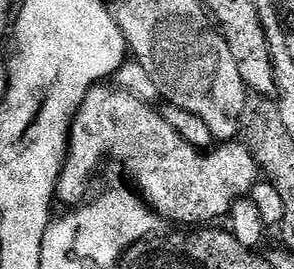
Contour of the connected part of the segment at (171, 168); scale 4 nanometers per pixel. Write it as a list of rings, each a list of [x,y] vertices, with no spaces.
[[[113,83],[94,85],[91,91],[87,91],[79,111],[73,117],[73,126],[69,129],[69,154],[65,157],[65,166],[57,180],[56,200],[60,204],[62,201],[69,205],[65,207],[82,204],[90,196],[89,184],[92,183],[97,168],[108,157],[114,157],[129,172],[136,192],[145,198],[158,218],[170,217],[171,220],[178,221],[181,224],[178,226],[181,227],[205,227],[220,222],[217,221],[220,217],[221,220],[228,218],[235,202],[252,194],[249,192],[259,178],[259,166],[249,152],[249,146],[244,143],[221,143],[208,151],[199,150],[163,119],[160,108],[152,109],[149,105],[152,104],[146,98]]]

